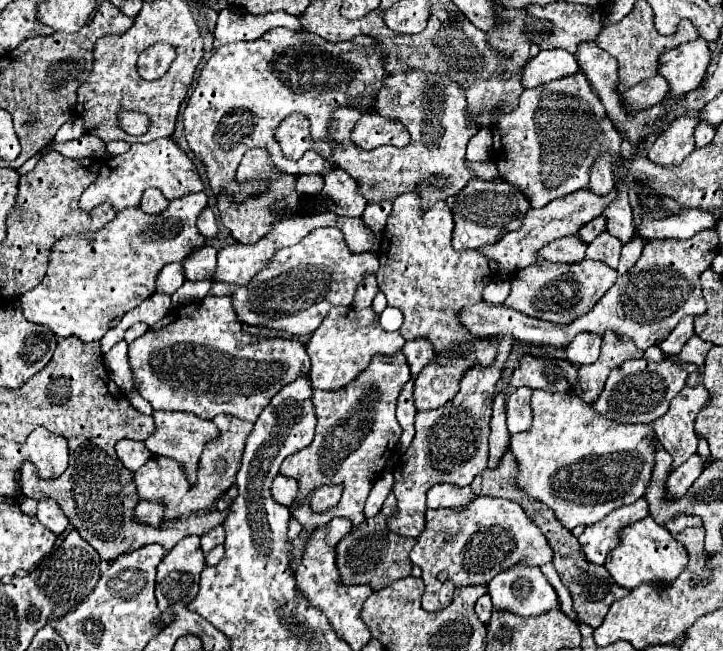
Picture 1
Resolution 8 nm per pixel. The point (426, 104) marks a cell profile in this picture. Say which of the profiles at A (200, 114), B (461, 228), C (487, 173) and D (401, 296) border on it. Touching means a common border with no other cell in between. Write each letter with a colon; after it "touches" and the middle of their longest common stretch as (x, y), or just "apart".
A: touches (351, 132)
B: touches (460, 190)
C: touches (468, 169)
D: touches (419, 201)

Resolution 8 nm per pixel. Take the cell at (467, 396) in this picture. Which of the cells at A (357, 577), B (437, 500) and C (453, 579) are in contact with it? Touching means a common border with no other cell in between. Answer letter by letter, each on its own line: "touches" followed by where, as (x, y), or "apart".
A: touches (392, 514)
B: touches (442, 483)
C: touches (423, 524)

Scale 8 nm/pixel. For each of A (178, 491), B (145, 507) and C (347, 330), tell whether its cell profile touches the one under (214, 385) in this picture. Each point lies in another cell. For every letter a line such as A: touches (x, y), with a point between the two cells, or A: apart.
A: touches (234, 416)
B: apart
C: touches (309, 359)

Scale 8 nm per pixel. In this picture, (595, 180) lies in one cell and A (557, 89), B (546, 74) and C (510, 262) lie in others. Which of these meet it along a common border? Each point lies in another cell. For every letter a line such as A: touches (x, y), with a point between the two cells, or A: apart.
A: touches (595, 160)
B: apart
C: touches (596, 194)

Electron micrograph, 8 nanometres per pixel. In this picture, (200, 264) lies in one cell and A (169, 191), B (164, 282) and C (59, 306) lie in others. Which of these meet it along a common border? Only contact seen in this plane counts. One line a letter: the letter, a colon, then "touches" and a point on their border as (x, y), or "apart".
A: apart
B: touches (184, 270)
C: touches (193, 251)

